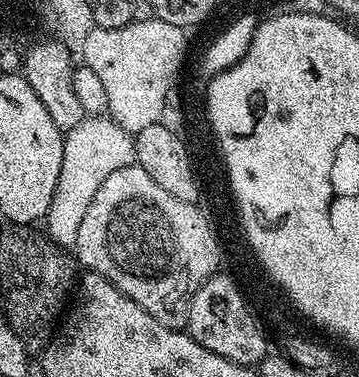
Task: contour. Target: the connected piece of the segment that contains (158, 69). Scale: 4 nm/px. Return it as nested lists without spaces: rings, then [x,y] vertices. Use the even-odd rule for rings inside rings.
[[[153,16],[129,22],[124,28],[100,28],[93,27],[86,33],[83,40],[83,50],[80,58],[86,62],[85,69],[96,72],[100,76],[100,81],[104,83],[104,92],[108,92],[108,111],[115,122],[121,124],[128,133],[139,134],[148,124],[160,122],[162,126],[169,130],[183,131],[184,116],[178,110],[166,110],[166,97],[170,94],[170,89],[174,86],[174,81],[178,78],[178,73],[182,70],[182,61],[188,58],[188,48],[186,52],[187,31],[175,24],[165,23]]]

